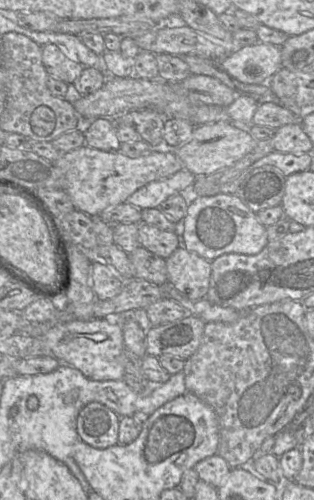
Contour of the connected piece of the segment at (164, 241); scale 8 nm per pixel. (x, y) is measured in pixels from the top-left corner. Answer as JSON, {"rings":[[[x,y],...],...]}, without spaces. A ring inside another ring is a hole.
{"rings":[[[139,223],[138,239],[143,248],[163,259],[181,246],[179,232],[163,231],[145,223]]]}

